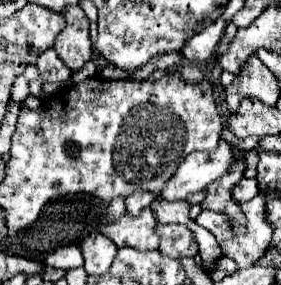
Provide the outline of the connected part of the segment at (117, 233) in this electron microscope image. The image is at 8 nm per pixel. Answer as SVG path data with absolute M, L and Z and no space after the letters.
M148 206L136 218L124 214L122 218L106 224L102 228L102 234L108 236L118 248L130 246L136 250L156 250L160 242L156 234L156 226L158 226L156 214Z

